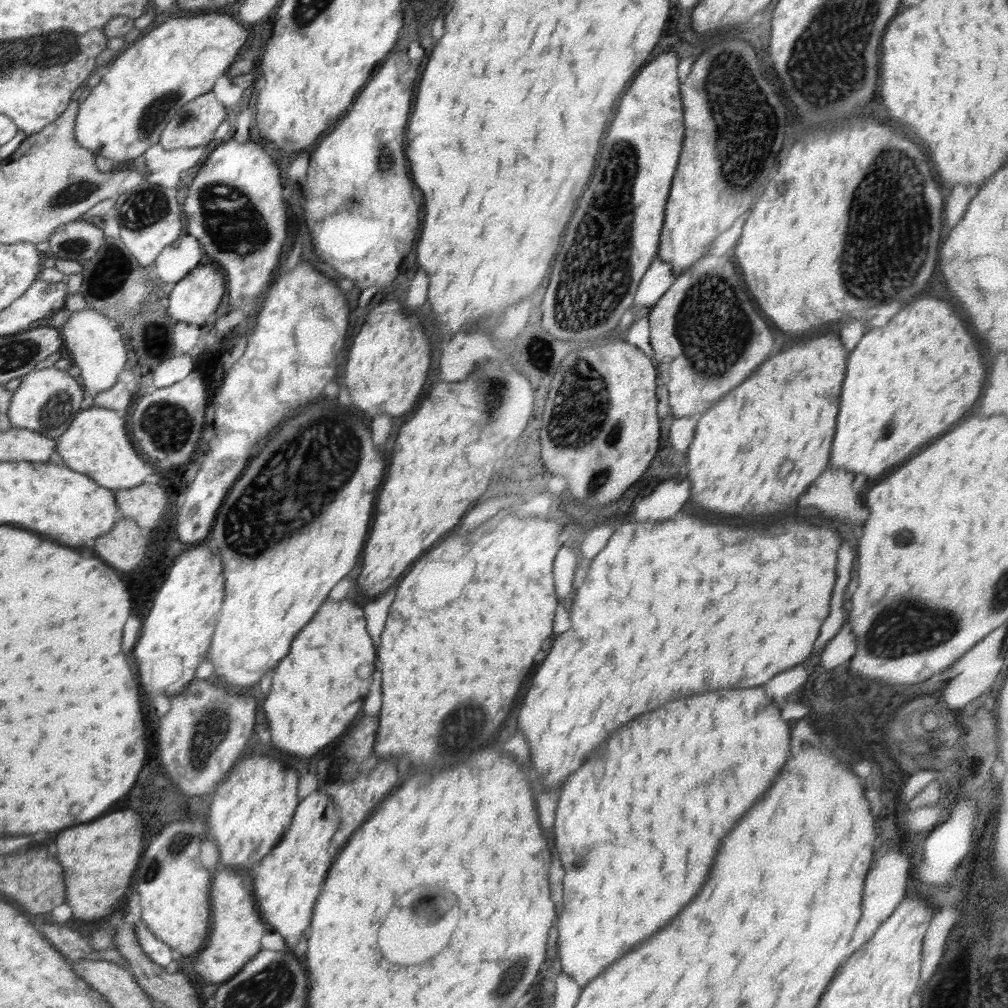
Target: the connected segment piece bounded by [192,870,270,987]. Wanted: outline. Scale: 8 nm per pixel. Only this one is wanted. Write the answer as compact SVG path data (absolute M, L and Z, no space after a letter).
M224 870L214 874L211 881L210 900L212 926L208 941L204 944L202 952L196 952L192 962L194 971L202 977L202 982L216 982L216 987L230 980L232 976L242 971L242 966L252 960L255 954L262 950L260 947L262 937L268 935L269 925L263 921L259 912L253 891L244 888L244 876L234 870Z

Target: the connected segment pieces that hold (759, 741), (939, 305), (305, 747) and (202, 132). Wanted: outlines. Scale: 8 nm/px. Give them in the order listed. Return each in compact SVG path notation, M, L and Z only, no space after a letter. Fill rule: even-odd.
M763 685L740 688L740 690L714 690L714 692L706 692L706 694L694 694L694 696L686 696L680 700L672 700L652 712L642 714L640 718L630 720L626 726L618 728L618 732L610 734L610 738L606 742L602 742L598 752L590 755L592 762L582 764L576 772L572 772L568 776L560 790L560 800L558 800L553 828L556 848L560 852L560 860L562 860L562 868L565 872L562 880L564 909L558 918L559 938L558 946L556 946L559 954L557 969L560 973L572 975L580 987L584 988L592 979L602 974L610 966L610 963L622 955L626 955L630 949L634 949L650 934L658 932L662 926L666 926L696 896L696 892L702 888L708 868L716 856L720 838L724 838L730 832L730 828L738 822L738 818L768 790L768 786L772 784L776 774L782 770L782 766L788 758L791 727L790 724L782 721L781 708L778 706L768 700ZM602 754L606 754L608 762L594 762L594 760L600 760Z
M926 296L926 298L914 300L912 304L906 304L884 328L874 328L874 330L866 332L862 336L862 340L858 341L858 346L848 355L845 379L841 386L837 416L838 426L836 426L836 436L834 436L832 454L830 454L830 466L836 469L848 468L850 472L862 472L862 474L866 474L870 478L882 476L892 466L896 466L896 464L904 462L908 456L912 456L912 452L916 452L920 446L928 444L932 438L938 438L940 434L944 434L946 430L950 430L950 426L954 422L958 422L960 418L964 418L966 412L972 408L972 404L978 400L982 384L984 384L984 378L986 378L986 362L982 358L978 342L966 330L966 322L956 314L956 310L952 308L950 302L934 298L934 296Z
M350 594L338 602L325 600L310 622L292 639L286 658L282 658L274 668L272 690L263 706L272 738L270 742L274 744L274 748L304 758L312 756L326 744L339 738L340 734L346 733L346 728L360 712L364 698L368 696L368 688L372 684L372 664L376 660L376 650L366 632L364 604L360 606L352 598L354 596Z
M212 91L208 92L173 115L161 132L159 143L166 150L205 146L225 118L229 118L228 110Z

